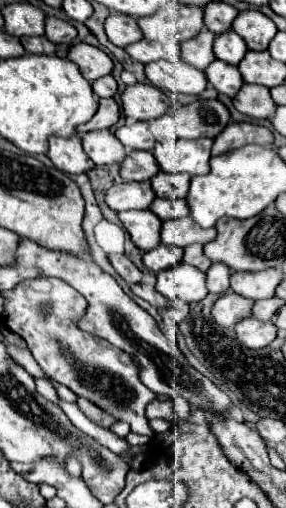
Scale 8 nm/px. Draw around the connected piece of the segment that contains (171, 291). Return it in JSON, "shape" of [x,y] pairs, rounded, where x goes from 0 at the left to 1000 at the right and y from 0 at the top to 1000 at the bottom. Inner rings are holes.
{"shape":[[[622,516],[615,524],[552,535],[545,571],[573,579],[587,591],[629,587],[657,598],[692,594],[727,579],[720,539],[706,539],[692,528],[650,516]]]}

